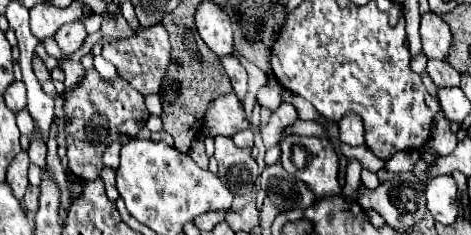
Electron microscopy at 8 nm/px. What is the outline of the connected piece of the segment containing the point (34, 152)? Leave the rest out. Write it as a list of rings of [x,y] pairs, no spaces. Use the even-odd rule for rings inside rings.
[[[31,136],[31,148],[29,148],[29,160],[31,160],[31,164],[35,164],[35,166],[39,166],[39,170],[41,172],[45,172],[45,144],[39,140],[39,138],[35,138],[35,136]]]

